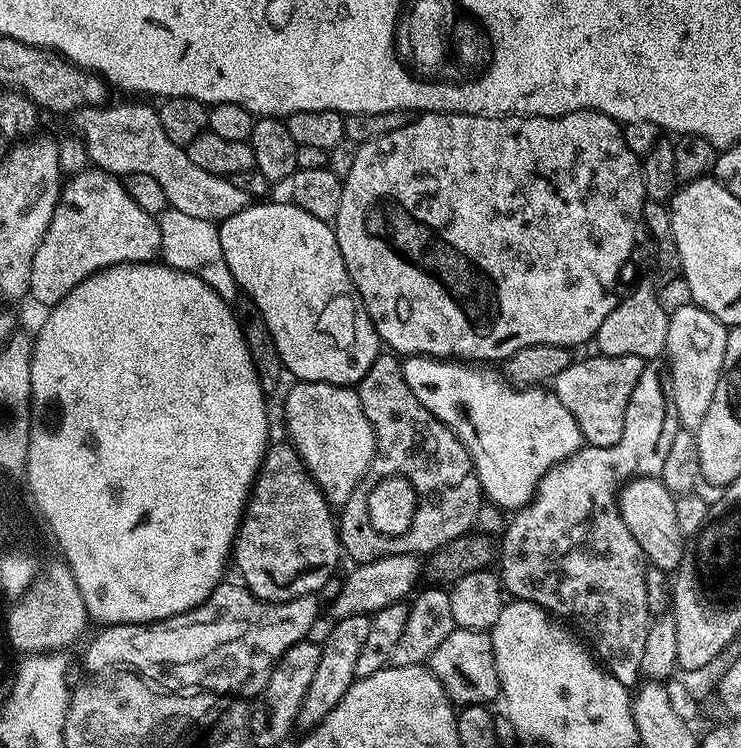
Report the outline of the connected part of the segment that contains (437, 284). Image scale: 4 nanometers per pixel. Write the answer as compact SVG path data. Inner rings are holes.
M585 110L582 112L567 112L564 116L518 116L515 114L481 114L478 116L467 116L461 112L425 112L417 115L406 126L394 130L385 136L379 136L373 140L367 140L365 144L359 145L356 149L354 166L350 166L350 174L343 177L344 189L342 190L342 206L338 206L338 214L334 221L336 237L338 238L338 250L342 250L342 262L346 262L346 270L366 306L366 310L372 319L372 325L376 327L376 333L380 335L381 341L388 344L393 353L401 357L406 356L434 356L437 358L459 358L465 362L492 362L497 360L503 362L509 356L513 356L518 350L526 346L538 346L539 344L557 344L563 348L573 346L584 346L588 340L595 337L598 326L602 326L606 314L614 310L618 302L618 296L612 291L616 288L616 279L624 268L624 263L632 256L632 247L636 244L636 227L641 227L644 214L646 197L644 195L644 183L642 182L642 170L640 165L641 157L632 153L630 146L626 146L624 129L615 120L611 120L603 112ZM552 318L564 318L564 328L552 328Z

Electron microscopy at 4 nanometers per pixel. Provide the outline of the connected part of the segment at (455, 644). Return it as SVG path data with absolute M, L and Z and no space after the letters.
M456 627L446 638L446 642L442 642L438 650L434 650L430 667L432 673L438 678L438 682L442 682L453 705L482 704L488 706L491 705L491 700L501 699L500 679L494 662L494 646L488 632Z

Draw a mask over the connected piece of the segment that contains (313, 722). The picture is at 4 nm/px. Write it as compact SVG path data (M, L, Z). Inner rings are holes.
M366 616L342 618L331 625L333 628L329 630L328 637L322 640L318 670L314 670L314 682L310 682L310 690L302 702L299 723L305 724L305 729L311 730L321 724L326 714L330 714L330 710L342 702L346 690L350 690L353 680L357 679L358 653L362 651L362 642L366 642L371 625L371 619Z

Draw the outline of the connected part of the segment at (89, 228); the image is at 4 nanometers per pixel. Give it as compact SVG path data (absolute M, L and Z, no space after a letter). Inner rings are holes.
M88 166L61 187L54 218L38 250L34 250L28 287L31 299L47 306L58 305L74 286L104 268L155 261L160 256L161 246L162 234L157 217L142 210L142 206L130 198L123 179Z

